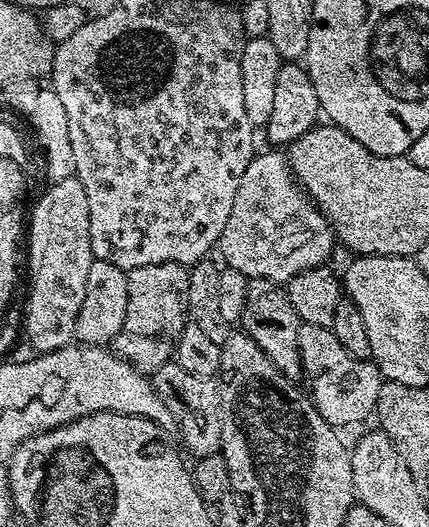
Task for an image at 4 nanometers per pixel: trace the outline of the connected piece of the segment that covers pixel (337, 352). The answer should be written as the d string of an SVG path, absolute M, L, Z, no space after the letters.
M301 324L300 355L303 376L308 379L308 385L312 388L310 400L328 425L352 425L375 410L382 382L379 369L371 360L352 357L350 351L346 351L346 347L332 333L331 328Z

